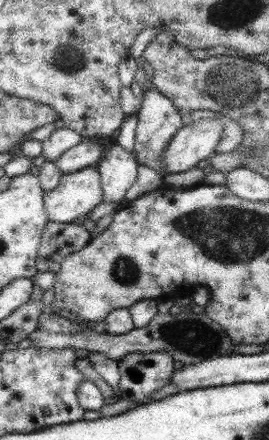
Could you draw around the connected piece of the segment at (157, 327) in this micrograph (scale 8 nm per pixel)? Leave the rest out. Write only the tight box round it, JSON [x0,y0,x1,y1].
[29,308,236,365]

